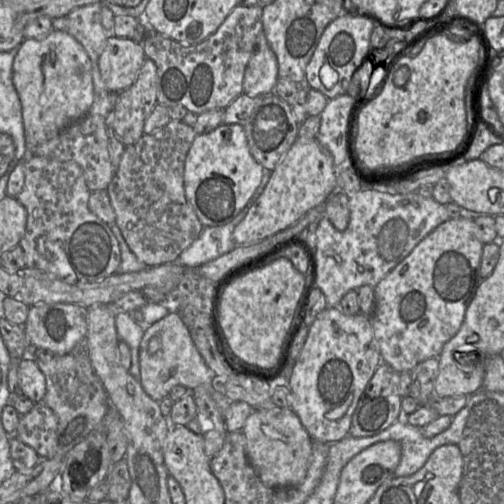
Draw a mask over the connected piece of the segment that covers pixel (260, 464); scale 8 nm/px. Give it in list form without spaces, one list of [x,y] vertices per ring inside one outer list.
[[[270,405],[254,409],[247,418],[242,433],[249,462],[265,485],[289,488],[304,481],[311,459],[313,440],[290,407]]]

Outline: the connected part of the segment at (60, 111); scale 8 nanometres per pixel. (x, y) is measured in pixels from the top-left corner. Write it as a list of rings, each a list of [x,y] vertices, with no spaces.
[[[52,30],[42,38],[27,38],[17,49],[12,79],[18,93],[26,145],[34,150],[65,127],[88,114],[94,99],[91,60],[68,32]]]

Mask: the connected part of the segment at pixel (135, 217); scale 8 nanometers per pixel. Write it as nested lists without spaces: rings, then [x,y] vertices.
[[[171,119],[165,126],[155,129],[132,145],[126,146],[120,164],[107,187],[112,207],[130,250],[146,266],[159,266],[176,262],[180,254],[201,234],[204,226],[188,202],[184,189],[184,166],[188,151],[198,134],[182,120]]]

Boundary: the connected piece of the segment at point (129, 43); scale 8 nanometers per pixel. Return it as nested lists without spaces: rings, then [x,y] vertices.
[[[110,35],[99,57],[103,81],[112,93],[129,88],[146,60],[142,43],[131,38]]]

